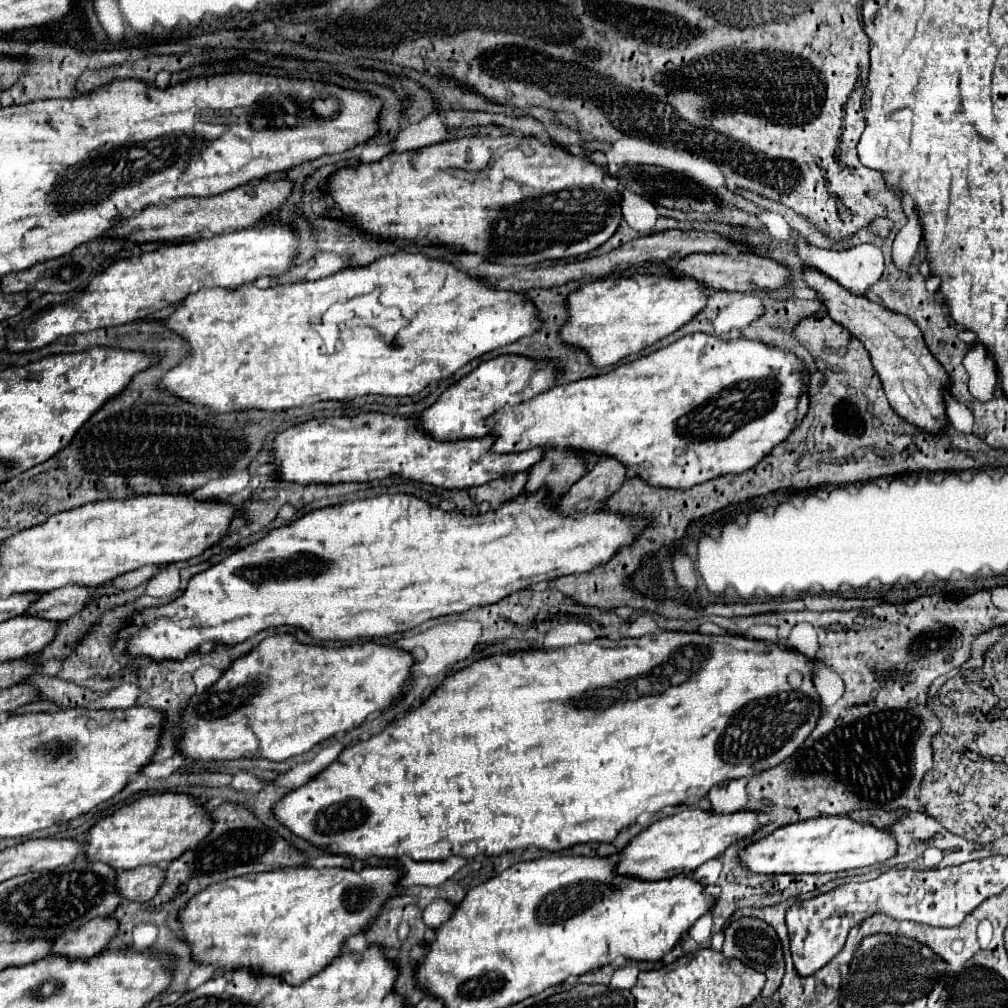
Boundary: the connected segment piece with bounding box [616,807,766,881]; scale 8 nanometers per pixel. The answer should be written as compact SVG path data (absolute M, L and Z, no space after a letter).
M684 809L672 817L660 819L644 829L636 839L628 843L618 861L618 873L638 875L640 879L668 879L674 875L692 873L702 863L722 855L730 845L740 839L752 837L766 823L758 819L756 811L736 811L736 813L714 813L708 809Z

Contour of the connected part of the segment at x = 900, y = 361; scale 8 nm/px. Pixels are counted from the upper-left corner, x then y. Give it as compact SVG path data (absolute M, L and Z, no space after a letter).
M806 271L804 279L822 297L828 315L836 323L846 327L854 337L858 337L870 351L872 365L882 379L892 409L900 417L906 417L906 421L912 421L916 427L938 433L946 425L942 391L948 389L948 375L944 373L942 365L930 355L920 329L916 329L912 321L906 321L904 315L894 315L878 303L850 293L846 287L818 271Z

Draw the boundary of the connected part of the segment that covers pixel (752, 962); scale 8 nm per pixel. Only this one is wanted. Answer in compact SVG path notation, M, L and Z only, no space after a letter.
M738 919L726 927L724 935L726 935L724 949L722 949L724 957L738 959L752 969L762 971L766 975L766 989L762 989L762 997L764 999L772 997L780 989L782 977L784 977L784 955L782 955L782 945L776 931L770 925L766 925L762 919Z

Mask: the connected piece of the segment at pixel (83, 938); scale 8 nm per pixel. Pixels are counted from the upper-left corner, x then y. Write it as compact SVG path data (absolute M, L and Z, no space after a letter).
M96 917L86 925L82 925L80 929L56 937L52 953L80 959L96 957L110 943L110 939L118 935L118 927L120 923L114 917Z

